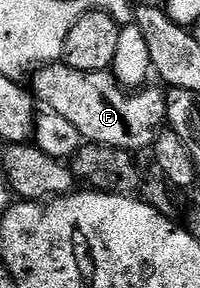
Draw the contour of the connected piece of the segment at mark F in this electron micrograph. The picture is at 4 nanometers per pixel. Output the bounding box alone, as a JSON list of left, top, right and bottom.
[29,61,167,149]

